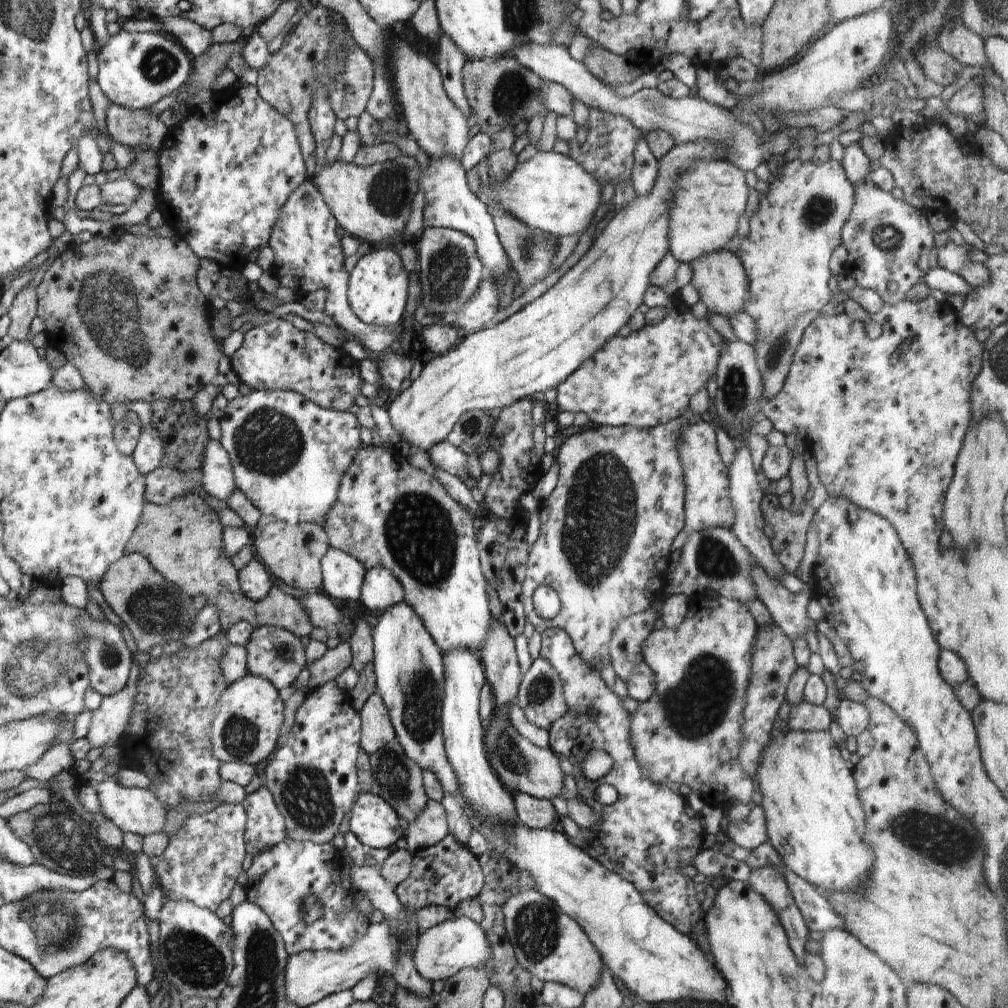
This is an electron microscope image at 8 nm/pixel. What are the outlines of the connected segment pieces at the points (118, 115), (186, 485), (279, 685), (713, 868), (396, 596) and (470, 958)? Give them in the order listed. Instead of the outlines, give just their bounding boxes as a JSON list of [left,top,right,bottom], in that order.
[[106,105,168,151],[147,466,202,505],[246,626,307,691],[692,849,751,881],[359,563,404,613],[413,917,490,983]]

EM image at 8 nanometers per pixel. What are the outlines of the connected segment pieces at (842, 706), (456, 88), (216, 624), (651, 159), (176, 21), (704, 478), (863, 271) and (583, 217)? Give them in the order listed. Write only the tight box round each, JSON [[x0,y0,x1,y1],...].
[[833,697,868,736],[437,34,472,118],[182,604,221,648],[630,133,659,196],[159,16,214,58],[670,419,736,550],[841,178,935,305],[478,151,602,238]]

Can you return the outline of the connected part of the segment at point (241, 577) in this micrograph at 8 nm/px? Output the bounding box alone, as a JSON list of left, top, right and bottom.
[238,557,275,602]

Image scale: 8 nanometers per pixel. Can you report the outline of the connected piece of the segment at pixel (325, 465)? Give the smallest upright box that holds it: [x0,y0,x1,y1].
[220,391,362,525]

